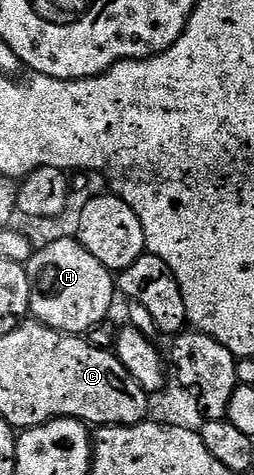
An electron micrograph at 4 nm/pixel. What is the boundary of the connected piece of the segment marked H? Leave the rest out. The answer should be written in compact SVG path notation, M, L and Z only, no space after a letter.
M56 239L44 248L33 250L27 263L30 289L31 318L35 322L46 325L52 331L60 331L63 335L87 336L94 325L105 322L109 318L108 310L112 307L112 298L117 298L118 283L113 272L107 271L93 257L79 239Z

